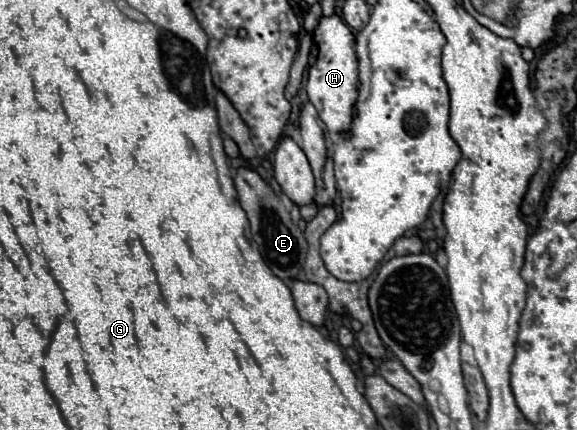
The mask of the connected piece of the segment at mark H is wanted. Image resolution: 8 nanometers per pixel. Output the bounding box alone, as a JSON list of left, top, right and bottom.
[307,16,357,134]

